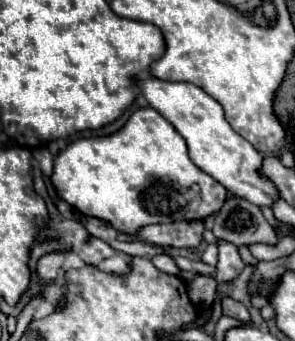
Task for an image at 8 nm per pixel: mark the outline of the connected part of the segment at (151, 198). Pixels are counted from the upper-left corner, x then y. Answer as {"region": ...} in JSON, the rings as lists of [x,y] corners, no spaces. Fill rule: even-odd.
{"region":[[[152,107],[136,109],[126,121],[126,125],[112,135],[80,137],[72,141],[54,157],[54,171],[50,175],[50,183],[56,195],[74,209],[78,209],[82,215],[102,219],[128,235],[134,235],[140,227],[150,223],[206,219],[210,213],[218,211],[228,197],[224,185],[220,185],[216,179],[206,175],[190,161],[184,139]]]}

